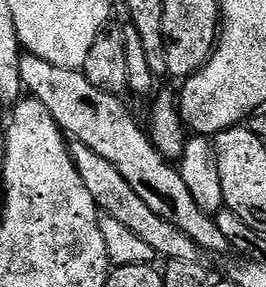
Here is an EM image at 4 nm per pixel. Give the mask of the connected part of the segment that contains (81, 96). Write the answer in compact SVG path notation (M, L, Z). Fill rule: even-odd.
M29 52L21 57L19 68L23 89L46 106L48 115L61 131L114 165L126 179L127 185L154 214L186 234L201 251L218 252L225 249L215 219L199 210L179 171L154 147L147 131L138 126L119 97L90 85L79 69L54 66Z

